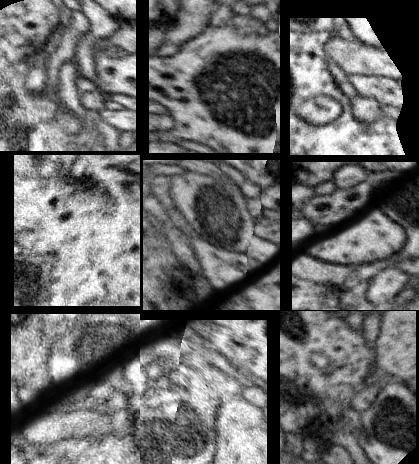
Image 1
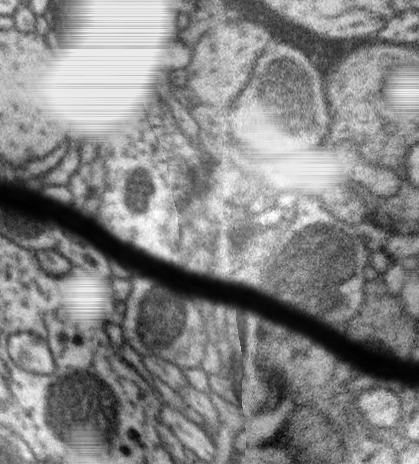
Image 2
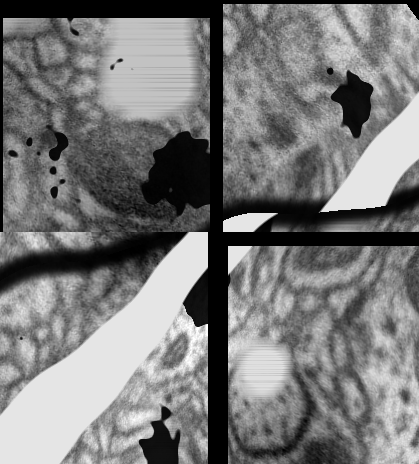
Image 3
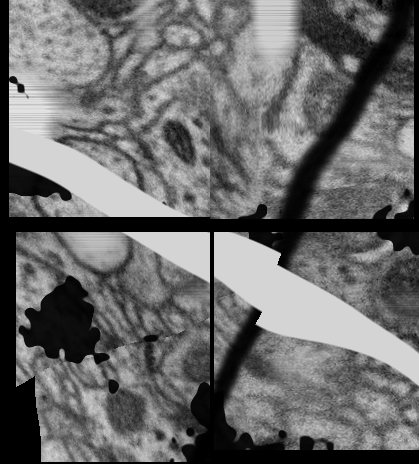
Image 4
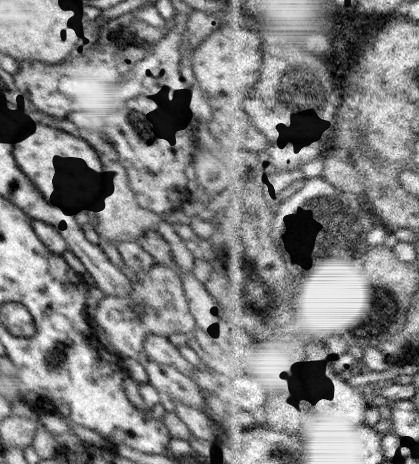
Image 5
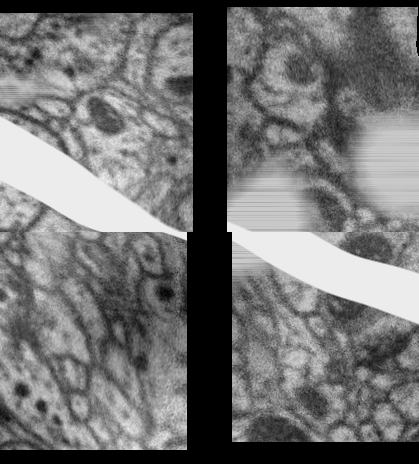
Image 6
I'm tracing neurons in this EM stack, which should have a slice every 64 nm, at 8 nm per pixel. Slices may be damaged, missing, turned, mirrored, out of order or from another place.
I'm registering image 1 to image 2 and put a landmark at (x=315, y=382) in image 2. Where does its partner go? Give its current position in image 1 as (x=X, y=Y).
(x=43, y=202)

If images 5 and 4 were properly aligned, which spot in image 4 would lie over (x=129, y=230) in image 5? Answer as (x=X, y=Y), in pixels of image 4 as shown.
(x=154, y=304)

